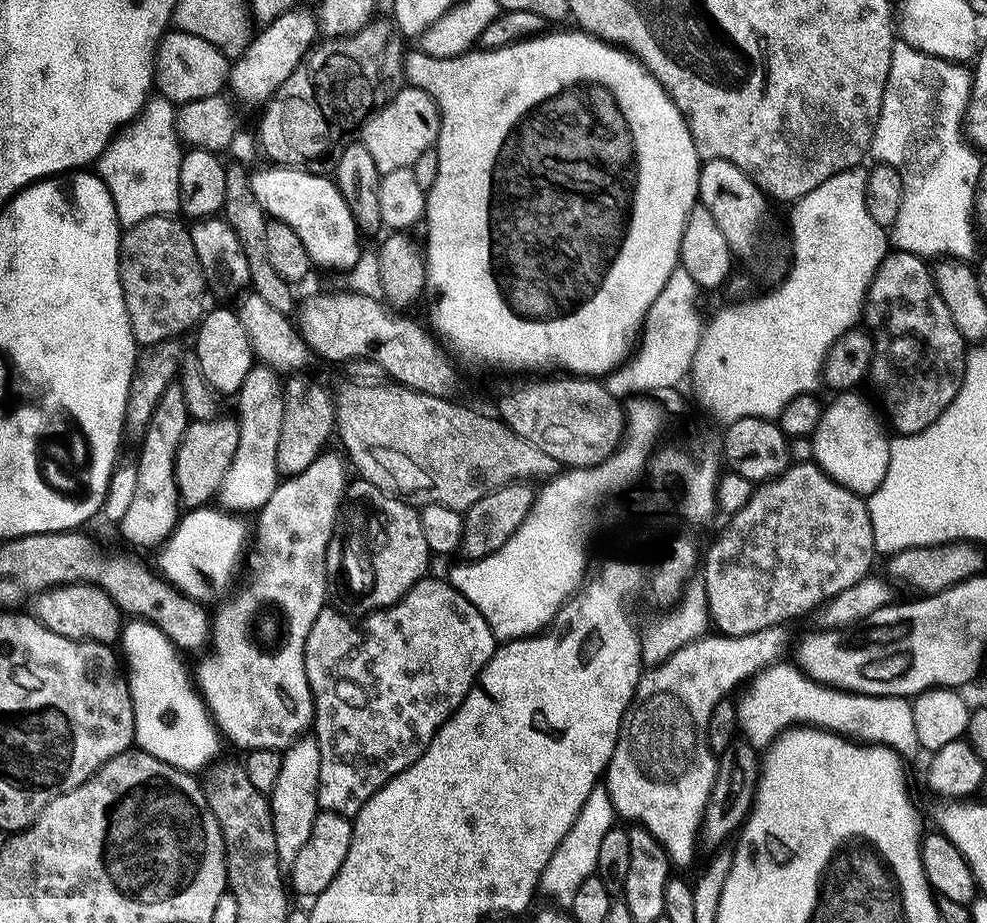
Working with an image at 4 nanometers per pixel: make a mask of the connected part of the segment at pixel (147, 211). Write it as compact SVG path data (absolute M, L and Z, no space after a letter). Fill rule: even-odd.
M156 94L138 119L121 131L102 154L98 175L106 182L116 213L125 229L132 229L147 219L175 217L180 212L180 179L185 149L176 133L177 105Z

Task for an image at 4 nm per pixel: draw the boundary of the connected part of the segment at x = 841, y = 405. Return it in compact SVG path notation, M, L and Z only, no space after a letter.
M841 393L834 404L829 403L822 422L812 437L815 463L832 480L849 491L868 498L879 490L889 473L891 439L859 393Z

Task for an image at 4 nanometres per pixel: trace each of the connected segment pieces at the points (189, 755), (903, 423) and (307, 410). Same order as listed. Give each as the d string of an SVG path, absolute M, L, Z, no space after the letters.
M135 618L129 619L123 625L123 644L122 660L126 665L128 689L132 691L132 705L136 715L136 744L139 751L189 774L200 774L211 768L221 759L222 733L190 675L190 668L184 665L185 657L180 649L170 638L166 638L166 634L162 634L162 630L158 630L158 626L154 626L148 620Z
M893 251L882 262L878 274L872 279L868 291L868 303L864 305L863 319L868 320L867 331L876 343L876 353L870 373L870 384L876 387L892 424L900 436L922 434L954 402L960 393L964 381L964 365L966 363L966 341L954 326L954 318L950 318L950 310L946 310L946 302L942 302L942 294L936 288L933 269L919 256L912 253Z
M296 374L284 388L284 421L282 442L278 442L278 470L281 477L291 478L310 470L314 462L325 455L328 443L334 440L336 427L336 399L324 384L311 380L308 374Z

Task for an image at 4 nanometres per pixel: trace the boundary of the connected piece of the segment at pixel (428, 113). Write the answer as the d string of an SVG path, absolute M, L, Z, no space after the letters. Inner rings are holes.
M411 86L405 87L404 91L394 98L383 108L378 115L372 117L362 129L362 142L366 150L374 157L374 163L378 165L381 174L392 171L402 170L403 168L415 169L416 163L427 154L428 151L435 149L440 143L440 108L432 101L431 96L420 88Z

